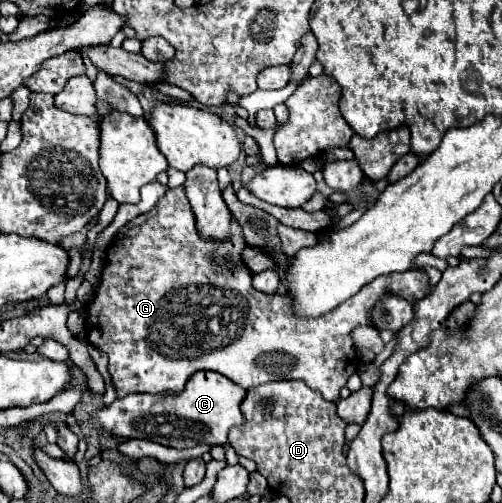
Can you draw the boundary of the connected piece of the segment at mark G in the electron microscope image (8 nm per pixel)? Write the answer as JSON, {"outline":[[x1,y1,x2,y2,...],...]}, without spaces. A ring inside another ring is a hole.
{"outline":[[182,186,168,190,150,212,140,214,118,230,106,250,102,284,86,306,84,328,88,342,110,358,108,372,118,398,132,392,178,392,184,390,194,372,212,370,224,374,246,390,276,380,302,380,326,400,336,402,340,400,340,388,346,386,346,380,358,370,358,352,352,342,352,330,356,326,372,324,372,310,380,298,392,294,414,304,432,290,426,272,414,268,404,274,388,274,372,280,360,294,354,294,348,302,342,302,332,310,332,314,312,319,298,318,292,313,289,294,262,294,252,288,252,274,240,258,244,248,242,230,234,218,232,238,228,238,228,242,202,240,196,234,192,208]]}

